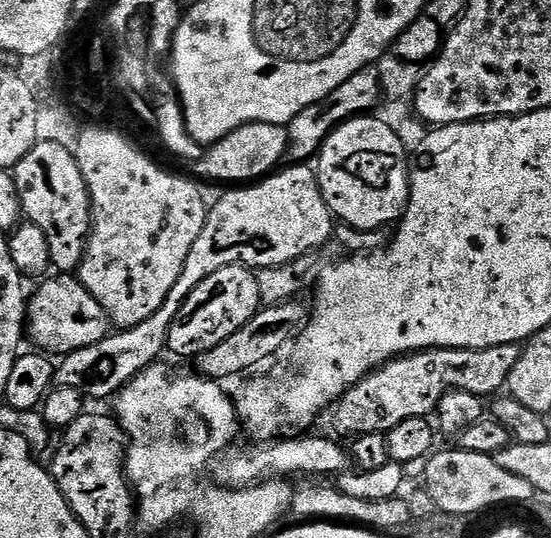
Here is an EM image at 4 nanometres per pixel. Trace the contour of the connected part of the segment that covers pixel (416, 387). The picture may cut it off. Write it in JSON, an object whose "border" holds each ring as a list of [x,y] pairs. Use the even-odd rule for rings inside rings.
{"border":[[[521,344],[491,346],[483,350],[430,348],[398,356],[348,388],[328,409],[329,424],[338,432],[338,437],[349,435],[349,438],[356,438],[364,432],[390,432],[407,418],[432,417],[443,394],[448,392],[496,397],[508,385],[511,370],[515,370],[515,362],[521,357],[521,349]]]}

